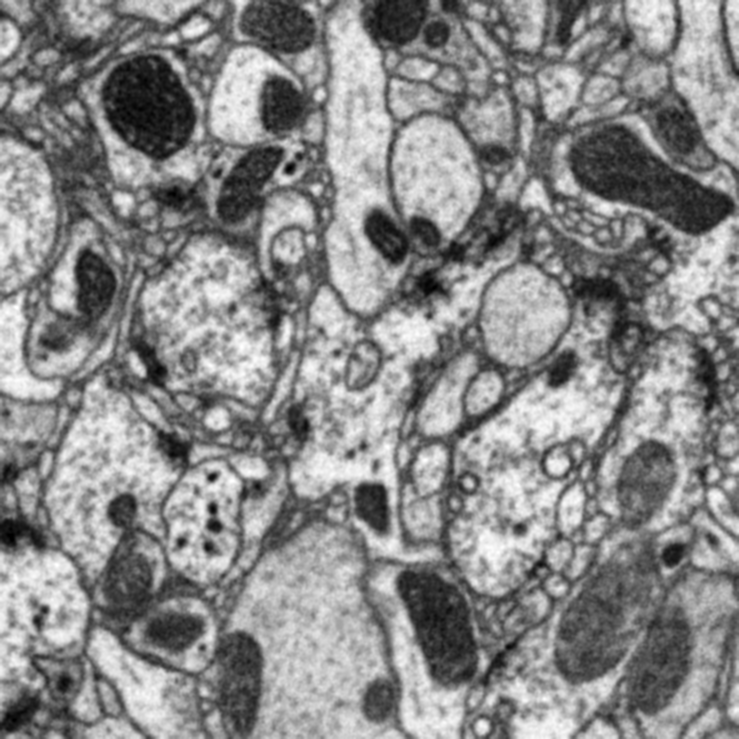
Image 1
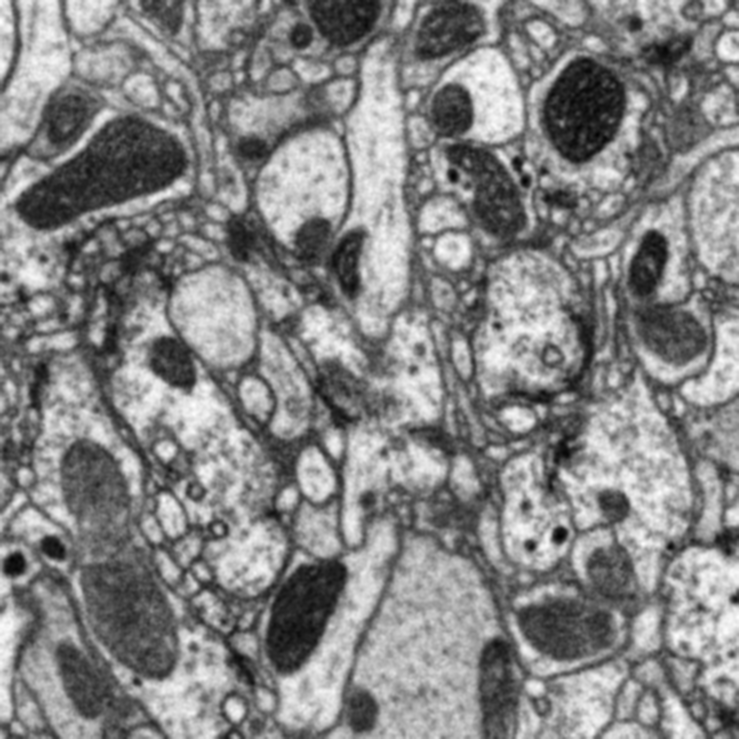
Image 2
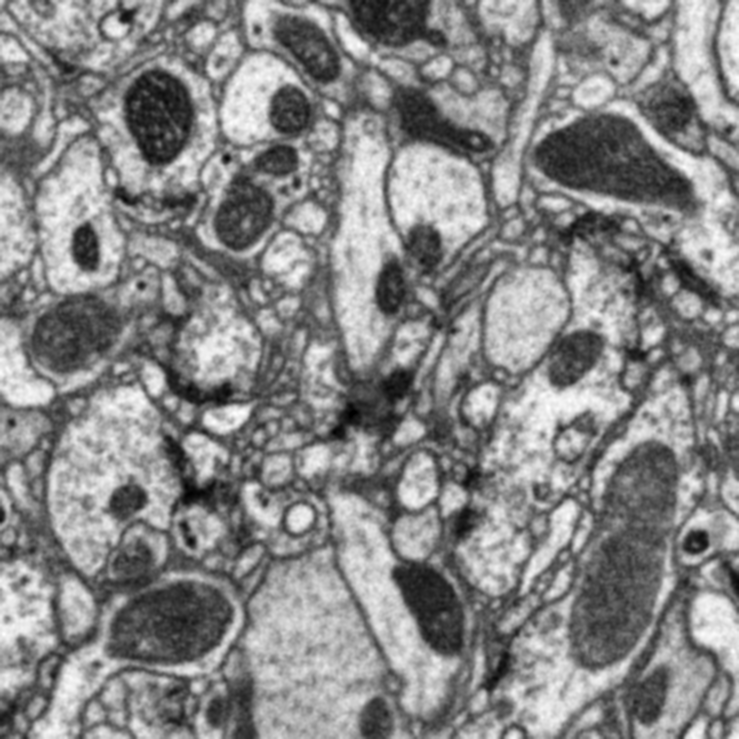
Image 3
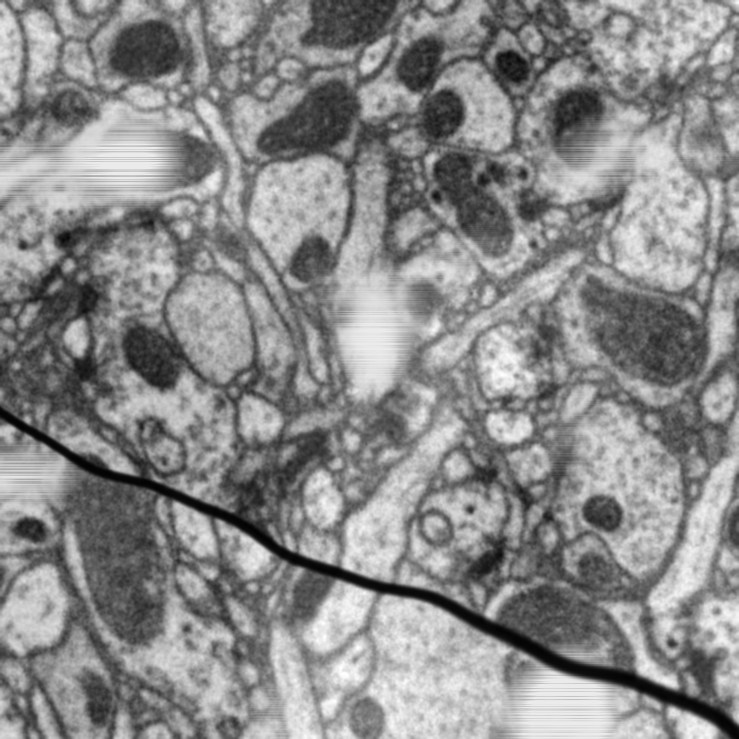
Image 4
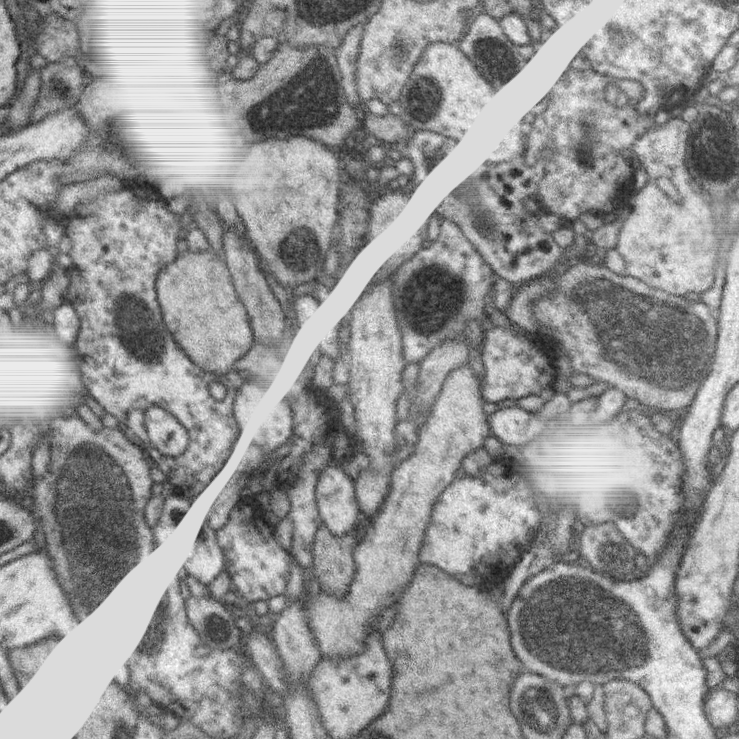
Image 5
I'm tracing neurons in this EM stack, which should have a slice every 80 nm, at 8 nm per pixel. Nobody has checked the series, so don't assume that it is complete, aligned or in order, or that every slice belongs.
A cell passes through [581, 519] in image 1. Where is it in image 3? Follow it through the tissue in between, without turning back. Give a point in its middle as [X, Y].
[561, 522]

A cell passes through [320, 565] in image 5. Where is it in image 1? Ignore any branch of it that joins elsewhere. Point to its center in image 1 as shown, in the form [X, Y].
[423, 518]

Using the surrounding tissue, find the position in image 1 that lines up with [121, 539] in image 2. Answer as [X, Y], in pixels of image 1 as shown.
[617, 539]

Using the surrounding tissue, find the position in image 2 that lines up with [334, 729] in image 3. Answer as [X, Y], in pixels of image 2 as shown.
[404, 729]

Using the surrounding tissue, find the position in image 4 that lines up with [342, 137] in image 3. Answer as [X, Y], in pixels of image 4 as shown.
[394, 141]

